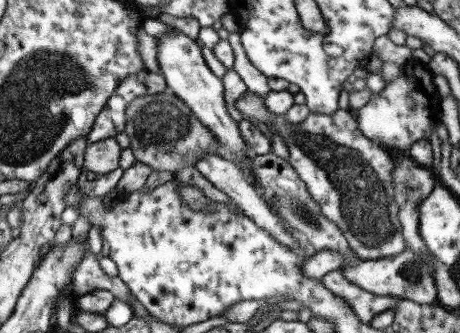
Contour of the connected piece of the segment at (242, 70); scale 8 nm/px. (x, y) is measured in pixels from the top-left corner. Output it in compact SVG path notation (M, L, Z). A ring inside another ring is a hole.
M228 32L228 38L227 41L231 44L232 53L234 55L232 69L245 84L248 92L263 98L270 92L267 85L267 78L246 59L238 35L234 32Z

